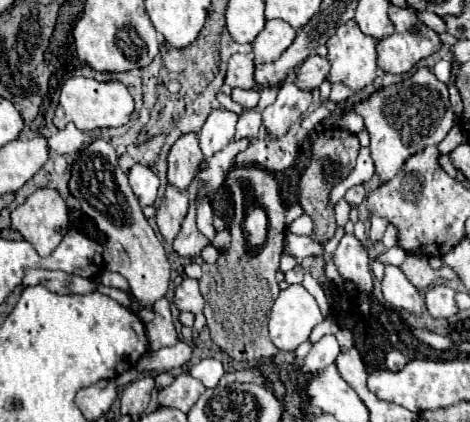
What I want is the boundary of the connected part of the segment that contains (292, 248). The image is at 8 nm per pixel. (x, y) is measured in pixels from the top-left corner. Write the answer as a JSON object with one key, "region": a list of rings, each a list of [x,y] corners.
{"region":[[[286,233],[286,237],[284,237],[284,253],[292,255],[296,259],[304,259],[304,257],[310,257],[310,255],[320,255],[322,245],[318,245],[312,237]]]}

